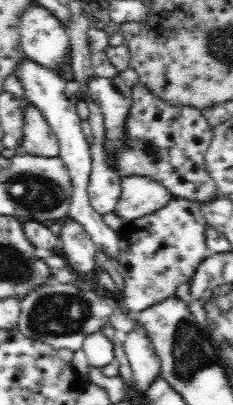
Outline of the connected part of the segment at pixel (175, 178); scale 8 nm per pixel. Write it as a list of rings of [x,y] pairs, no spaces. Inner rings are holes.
[[[143,83],[133,93],[133,105],[125,123],[125,149],[117,153],[117,173],[145,175],[159,181],[175,199],[189,199],[199,205],[217,201],[217,183],[205,169],[205,155],[215,137],[207,117],[195,107],[171,107],[153,95]]]

